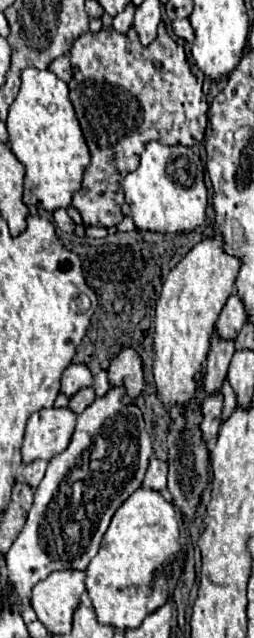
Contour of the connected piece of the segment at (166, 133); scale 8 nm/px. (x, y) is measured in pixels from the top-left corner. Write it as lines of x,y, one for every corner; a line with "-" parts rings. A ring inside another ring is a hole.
162,23
158,27
156,41
152,41
148,47
140,45
134,29
130,29
128,35
120,35
114,29
112,31
102,29
100,33
88,31
72,45
72,67
74,77
68,83
70,99
92,155
92,161
84,171
82,189
74,195
72,207
80,211
84,225
112,227
118,225
124,217
120,211
120,205
124,203
122,179
138,167
138,159
146,143
152,139
168,145
182,143
186,147
200,143
206,131
208,103
202,93
202,87
198,85
196,77
188,67
188,61
184,57
184,45
180,45
174,37
170,37
170,33

